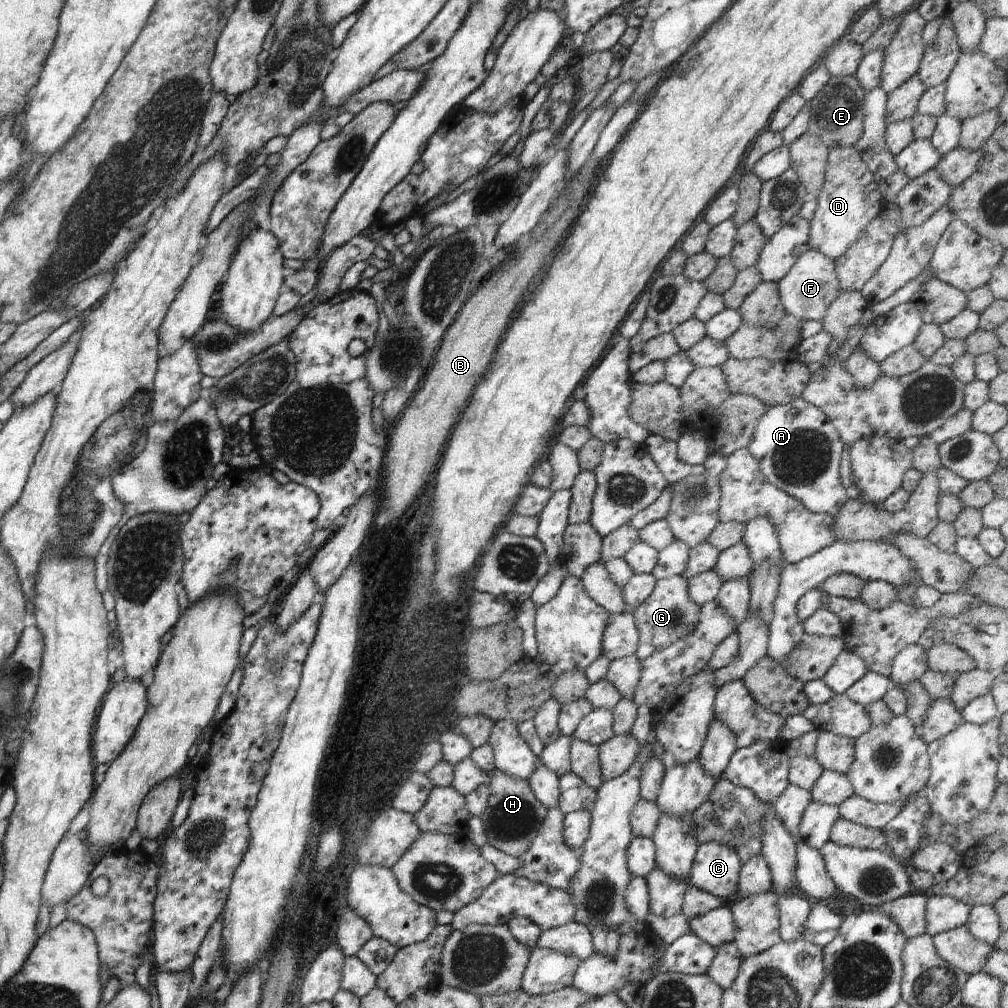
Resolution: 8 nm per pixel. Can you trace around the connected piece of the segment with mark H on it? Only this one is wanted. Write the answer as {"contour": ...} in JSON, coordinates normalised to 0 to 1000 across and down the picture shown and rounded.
{"contour":[[[496,763],[486,769],[484,777],[487,782],[483,803],[477,808],[481,821],[483,836],[500,847],[515,851],[533,831],[539,812],[542,812],[543,802],[532,792],[524,775],[506,770]]]}

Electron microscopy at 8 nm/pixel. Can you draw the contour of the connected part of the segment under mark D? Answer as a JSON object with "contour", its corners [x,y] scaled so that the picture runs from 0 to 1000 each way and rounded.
{"contour":[[[848,145],[823,148],[815,188],[811,194],[811,207],[803,220],[804,247],[813,248],[828,259],[851,238],[859,223],[874,210],[876,199],[865,170],[852,156]]]}

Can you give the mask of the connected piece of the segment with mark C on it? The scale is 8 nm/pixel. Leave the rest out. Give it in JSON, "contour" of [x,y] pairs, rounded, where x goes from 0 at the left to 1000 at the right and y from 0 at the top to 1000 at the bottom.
{"contour":[[[704,834],[691,839],[683,876],[724,896],[731,891],[735,859],[728,840]]]}

